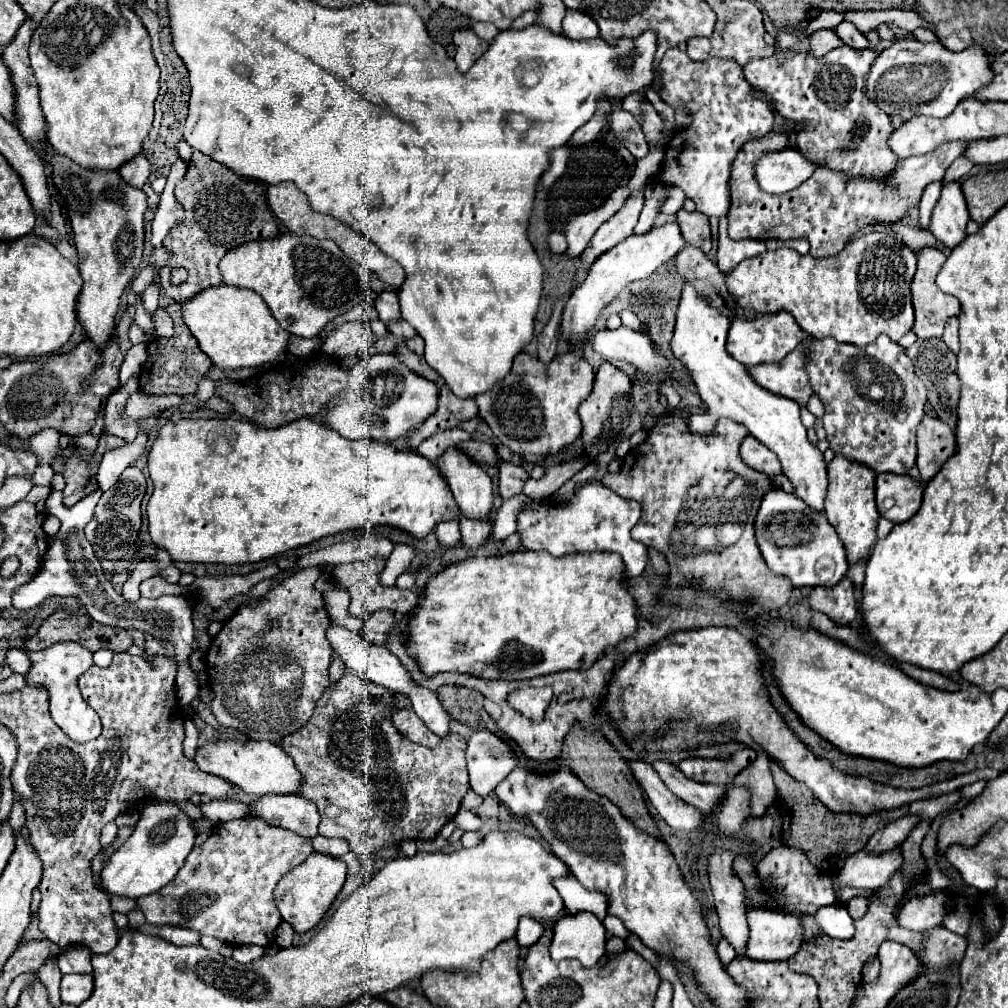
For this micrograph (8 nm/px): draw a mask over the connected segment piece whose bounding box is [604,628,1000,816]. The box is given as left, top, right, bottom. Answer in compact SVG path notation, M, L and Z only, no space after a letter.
M734 628L676 632L642 652L634 652L608 682L604 704L634 750L686 750L730 740L750 746L752 742L752 748L760 748L770 758L776 758L786 772L804 782L832 812L868 816L876 810L894 810L916 800L950 794L966 784L1000 774L994 770L974 770L962 774L960 780L904 790L836 770L828 760L820 760L788 728L762 684L762 660L756 644Z

